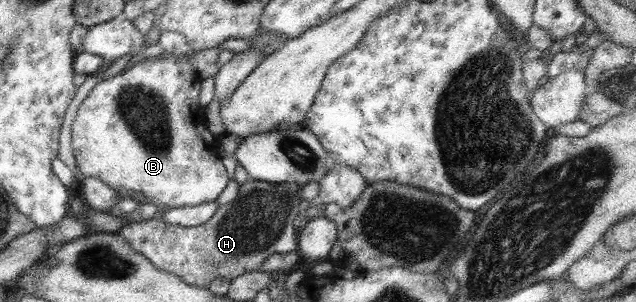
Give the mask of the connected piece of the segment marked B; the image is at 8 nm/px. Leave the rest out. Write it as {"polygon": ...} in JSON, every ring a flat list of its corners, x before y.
{"polygon":[[148,53,139,57,139,63,137,58,129,69,100,80,79,104,71,123,70,148,78,178,97,178,117,196,123,190,139,192,160,212,215,201,230,180,221,164,218,140,206,128,204,107,198,103,201,80,186,57,160,58]]}

